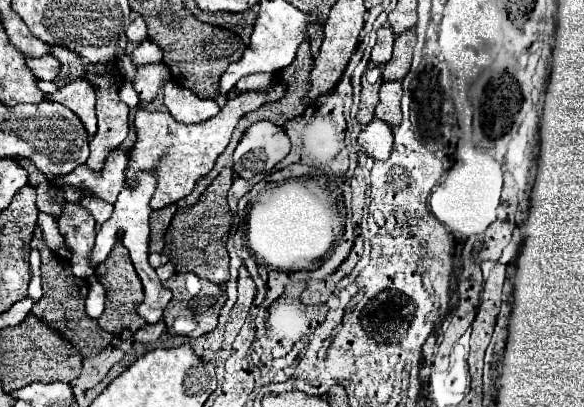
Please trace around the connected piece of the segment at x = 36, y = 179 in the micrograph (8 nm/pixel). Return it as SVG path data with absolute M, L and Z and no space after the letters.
M19 158L19 164L23 164L23 168L27 168L27 172L29 172L29 184L31 186L39 186L41 182L47 182L47 178L43 176L43 172L39 172L39 168L35 168L35 164L31 164L31 160Z

